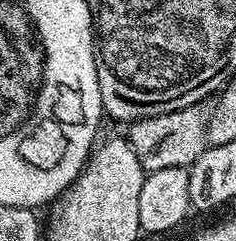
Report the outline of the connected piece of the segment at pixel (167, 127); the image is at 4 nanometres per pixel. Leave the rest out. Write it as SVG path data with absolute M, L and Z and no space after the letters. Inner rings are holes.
M210 100L198 101L196 105L185 107L156 117L146 117L130 126L129 140L133 151L139 156L147 173L159 171L166 167L190 168L200 155L208 148L207 124L213 112Z

